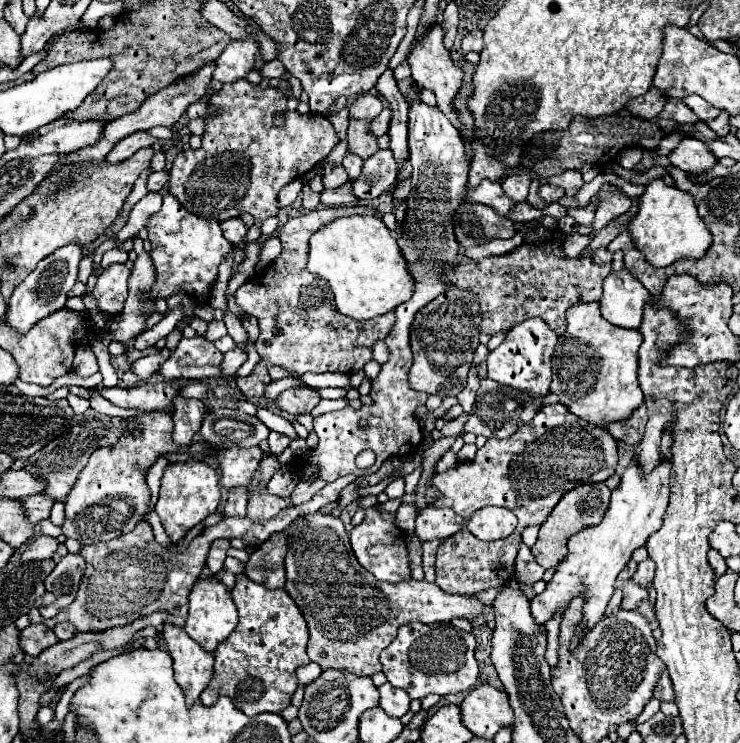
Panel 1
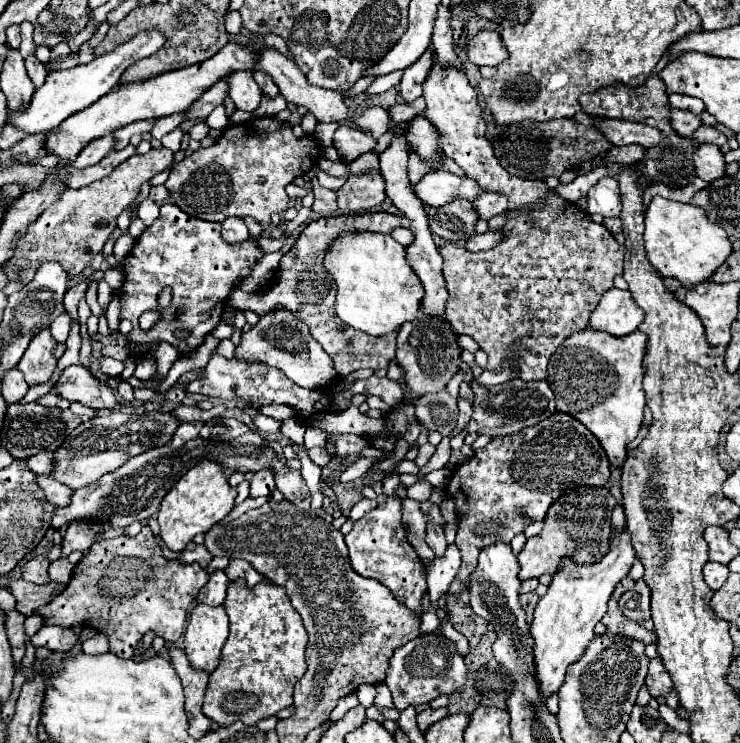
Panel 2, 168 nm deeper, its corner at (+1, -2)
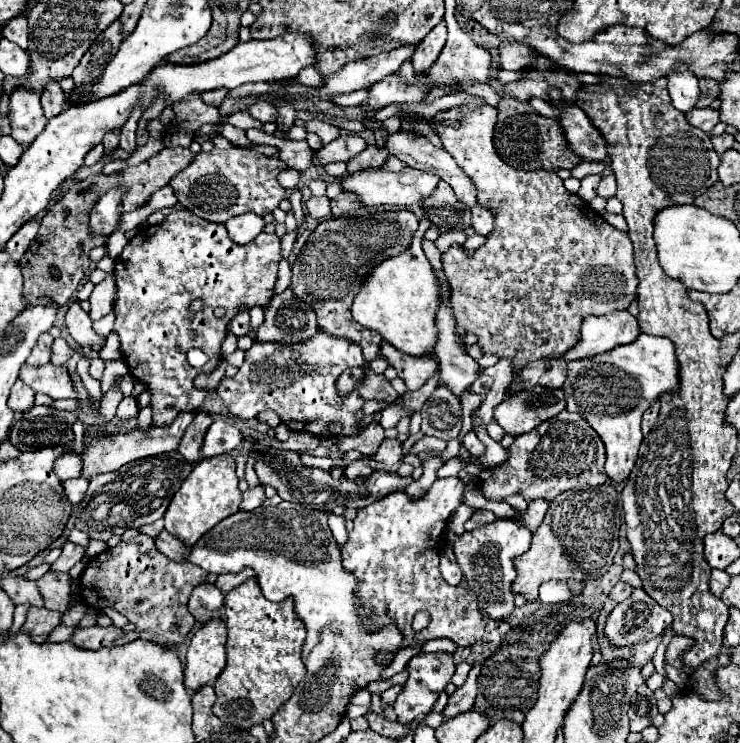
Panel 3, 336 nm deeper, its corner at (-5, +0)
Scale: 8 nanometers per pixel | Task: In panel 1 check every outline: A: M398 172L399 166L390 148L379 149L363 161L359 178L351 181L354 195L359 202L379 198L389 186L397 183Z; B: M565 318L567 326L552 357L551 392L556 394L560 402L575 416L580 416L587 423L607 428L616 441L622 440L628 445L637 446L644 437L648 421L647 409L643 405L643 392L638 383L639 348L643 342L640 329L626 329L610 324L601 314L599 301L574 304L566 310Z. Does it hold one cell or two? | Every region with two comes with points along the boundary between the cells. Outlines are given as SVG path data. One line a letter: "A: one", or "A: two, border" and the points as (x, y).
A: one
B: two, border (642, 405), (639, 405), (625, 419), (614, 420), (607, 427)

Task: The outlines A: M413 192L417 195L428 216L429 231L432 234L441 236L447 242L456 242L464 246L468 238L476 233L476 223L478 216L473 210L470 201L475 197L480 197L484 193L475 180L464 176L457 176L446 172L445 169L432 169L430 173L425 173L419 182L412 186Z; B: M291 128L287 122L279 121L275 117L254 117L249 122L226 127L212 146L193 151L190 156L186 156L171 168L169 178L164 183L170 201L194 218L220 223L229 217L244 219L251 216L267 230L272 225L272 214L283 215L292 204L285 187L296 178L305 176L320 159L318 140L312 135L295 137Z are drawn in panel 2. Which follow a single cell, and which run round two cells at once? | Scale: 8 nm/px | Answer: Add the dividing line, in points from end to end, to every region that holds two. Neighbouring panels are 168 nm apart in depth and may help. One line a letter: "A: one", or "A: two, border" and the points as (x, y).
A: two, border (469, 201), (462, 197), (455, 197), (436, 207), (425, 206)
B: one

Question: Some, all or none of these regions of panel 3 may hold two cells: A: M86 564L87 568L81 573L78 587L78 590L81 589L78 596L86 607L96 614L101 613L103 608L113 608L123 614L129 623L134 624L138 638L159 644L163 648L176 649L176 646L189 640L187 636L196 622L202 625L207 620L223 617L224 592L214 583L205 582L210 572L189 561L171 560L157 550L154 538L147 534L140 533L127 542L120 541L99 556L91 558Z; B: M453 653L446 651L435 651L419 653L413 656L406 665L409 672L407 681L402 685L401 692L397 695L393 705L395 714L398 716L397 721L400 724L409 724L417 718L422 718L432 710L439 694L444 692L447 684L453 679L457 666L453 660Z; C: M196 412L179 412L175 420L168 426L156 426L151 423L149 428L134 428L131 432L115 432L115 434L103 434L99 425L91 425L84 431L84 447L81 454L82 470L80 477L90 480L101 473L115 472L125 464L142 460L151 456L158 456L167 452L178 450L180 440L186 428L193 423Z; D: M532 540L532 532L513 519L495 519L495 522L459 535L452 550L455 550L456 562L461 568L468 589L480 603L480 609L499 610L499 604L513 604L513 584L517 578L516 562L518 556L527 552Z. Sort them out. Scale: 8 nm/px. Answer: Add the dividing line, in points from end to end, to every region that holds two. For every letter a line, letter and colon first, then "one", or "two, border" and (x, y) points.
A: two, border (204, 582), (199, 583), (190, 592), (187, 601), (188, 611), (196, 621)
B: one
C: one
D: one

